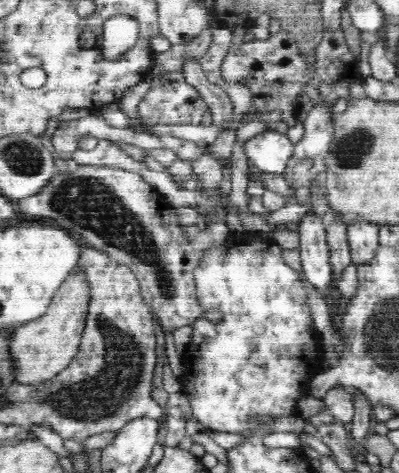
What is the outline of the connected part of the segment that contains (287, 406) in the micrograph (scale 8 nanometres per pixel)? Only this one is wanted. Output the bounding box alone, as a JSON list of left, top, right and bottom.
[180,232,320,431]

